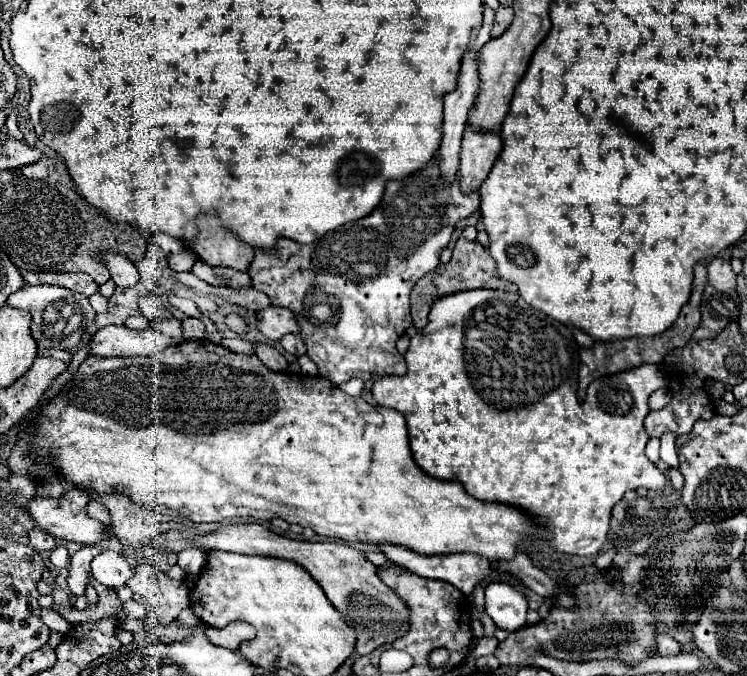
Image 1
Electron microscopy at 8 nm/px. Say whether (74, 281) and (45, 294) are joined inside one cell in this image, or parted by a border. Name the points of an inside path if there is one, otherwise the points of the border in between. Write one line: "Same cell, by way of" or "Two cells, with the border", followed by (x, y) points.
Two cells, with the border (24, 284), (56, 285), (59, 287), (71, 289), (71, 291), (76, 291), (77, 293), (82, 293), (83, 295), (86, 295), (88, 298)

